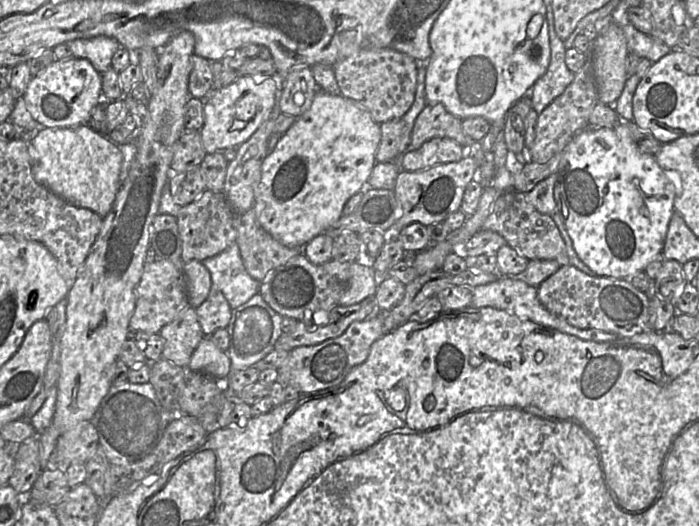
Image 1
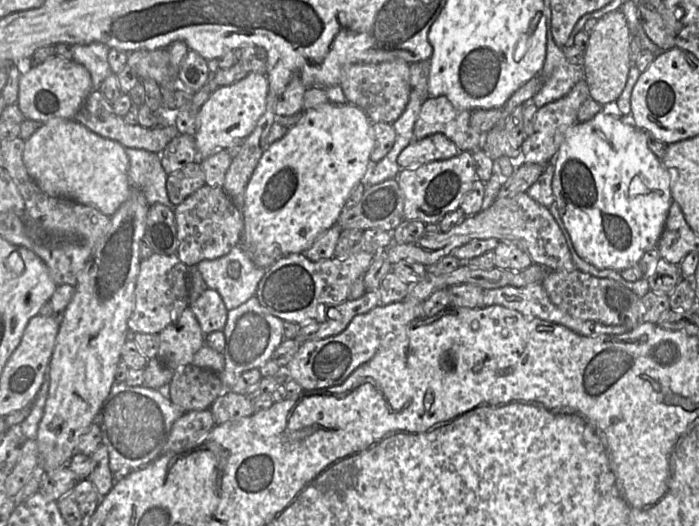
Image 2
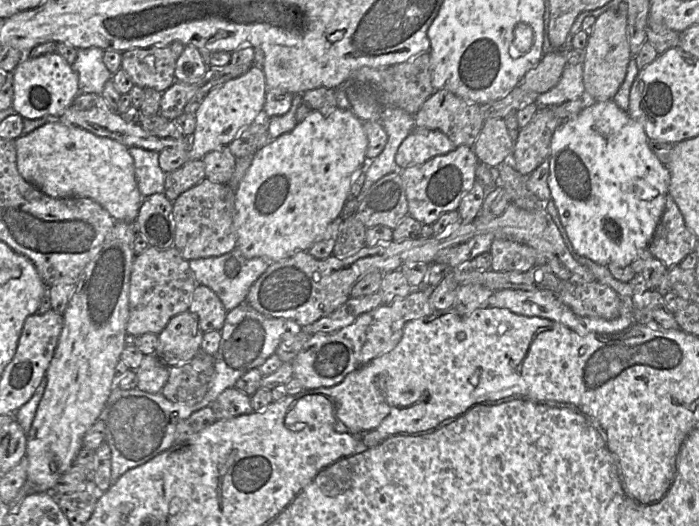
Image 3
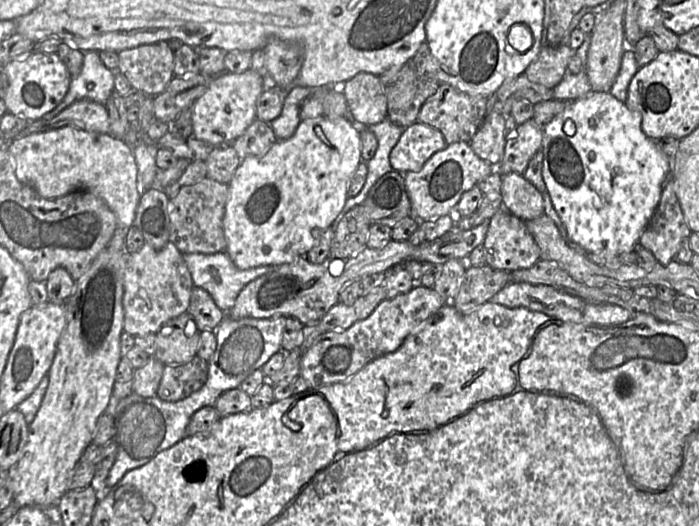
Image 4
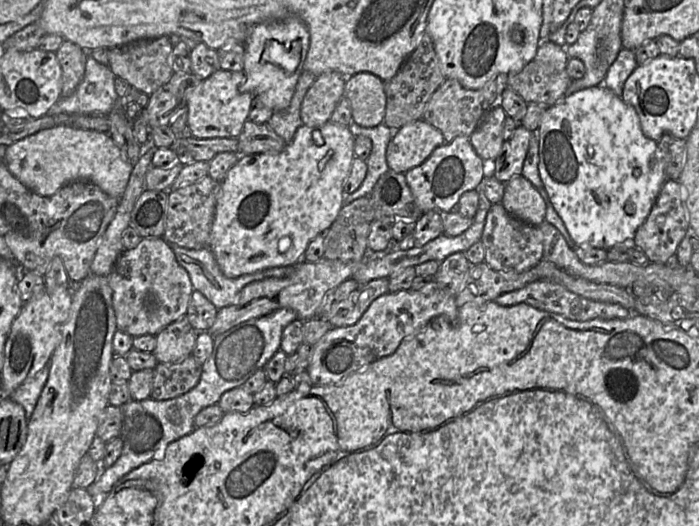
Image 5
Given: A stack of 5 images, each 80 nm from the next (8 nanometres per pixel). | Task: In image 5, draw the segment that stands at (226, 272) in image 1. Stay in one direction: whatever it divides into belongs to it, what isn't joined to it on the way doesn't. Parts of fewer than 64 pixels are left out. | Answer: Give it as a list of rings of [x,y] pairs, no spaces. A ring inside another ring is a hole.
[[[169,243],[177,262],[189,274],[194,290],[201,292],[211,303],[218,306],[236,303],[240,292],[251,280],[260,279],[263,273],[275,268],[268,268],[236,278],[226,277],[209,248],[188,249]]]

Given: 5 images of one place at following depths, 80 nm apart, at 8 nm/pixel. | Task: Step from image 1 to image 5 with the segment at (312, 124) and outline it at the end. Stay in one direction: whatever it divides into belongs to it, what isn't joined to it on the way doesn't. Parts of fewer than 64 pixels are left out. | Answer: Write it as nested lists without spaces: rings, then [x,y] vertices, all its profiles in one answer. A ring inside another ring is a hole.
[[[330,120],[325,124],[318,127],[309,127],[301,125],[294,139],[287,143],[286,147],[279,153],[260,153],[250,155],[240,155],[237,163],[228,171],[225,179],[221,182],[221,189],[218,194],[218,200],[216,203],[215,218],[213,221],[209,249],[213,253],[222,273],[228,278],[236,278],[241,275],[255,273],[260,270],[284,267],[289,265],[296,265],[304,258],[304,253],[309,243],[319,234],[324,231],[328,231],[330,226],[336,220],[344,201],[344,183],[347,179],[352,161],[355,157],[354,145],[355,136],[352,134],[348,126],[334,124]],[[314,130],[318,130],[324,143],[321,146],[316,146],[312,140],[312,133]]]

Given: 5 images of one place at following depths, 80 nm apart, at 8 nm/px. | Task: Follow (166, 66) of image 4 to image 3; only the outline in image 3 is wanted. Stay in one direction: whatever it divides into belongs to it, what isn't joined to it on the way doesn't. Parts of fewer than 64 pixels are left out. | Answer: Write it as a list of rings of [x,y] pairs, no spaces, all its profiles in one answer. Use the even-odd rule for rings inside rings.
[[[170,47],[134,48],[121,54],[121,69],[134,85],[164,92],[175,82],[176,58]]]

